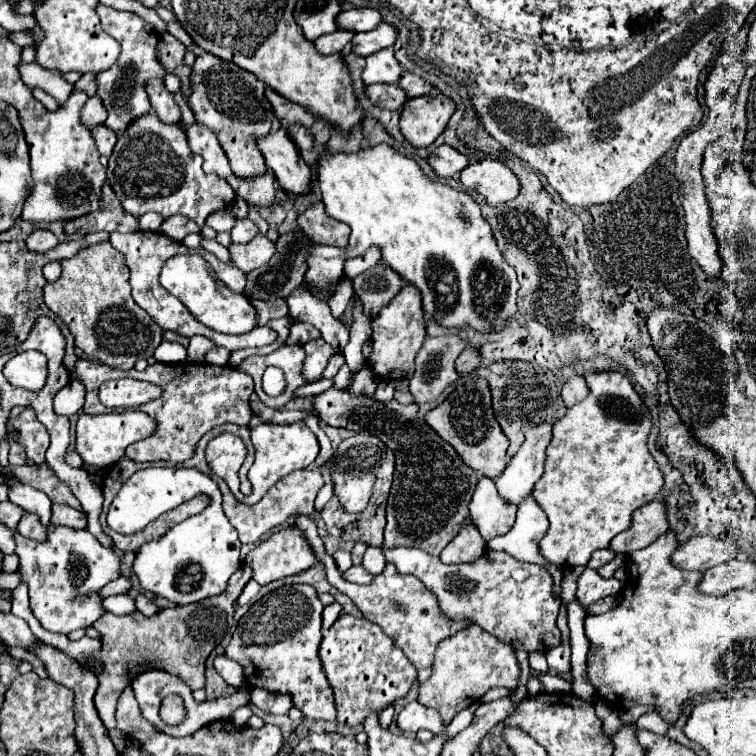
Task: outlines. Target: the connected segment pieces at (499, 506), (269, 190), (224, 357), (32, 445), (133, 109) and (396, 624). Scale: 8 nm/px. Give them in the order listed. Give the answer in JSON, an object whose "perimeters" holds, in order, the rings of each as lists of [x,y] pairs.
{"perimeters":[[[[482,477],[470,503],[470,515],[484,541],[490,541],[498,535],[504,535],[514,525],[516,507],[500,501],[494,481]]],[[[266,171],[264,175],[252,177],[252,179],[240,179],[240,177],[232,175],[228,179],[228,183],[236,191],[238,197],[242,197],[246,203],[250,203],[254,207],[270,207],[274,203],[276,189],[274,189],[272,171]]],[[[214,347],[214,349],[206,355],[206,363],[208,363],[208,365],[226,365],[226,363],[228,363],[228,357],[230,357],[230,351],[228,351],[228,349]]],[[[26,409],[14,423],[14,429],[18,429],[18,441],[28,459],[32,459],[36,465],[44,463],[44,453],[48,449],[48,431],[46,427],[36,419],[34,409]]],[[[98,5],[96,13],[100,17],[102,29],[122,45],[122,53],[116,59],[116,63],[110,69],[106,69],[104,73],[96,75],[96,81],[98,81],[96,93],[98,93],[98,97],[102,99],[102,103],[108,111],[104,125],[120,135],[128,129],[128,125],[132,125],[134,119],[150,113],[152,107],[150,107],[150,101],[148,101],[146,83],[150,79],[164,79],[166,77],[166,69],[160,63],[158,51],[156,51],[160,37],[152,29],[150,23],[146,23],[144,19],[140,19],[134,13],[116,11],[116,9],[106,7],[106,5]]],[[[306,515],[296,517],[294,525],[304,533],[306,541],[310,543],[310,547],[312,547],[312,551],[316,555],[316,559],[324,565],[326,577],[328,577],[330,585],[334,585],[338,591],[342,591],[344,595],[348,595],[354,601],[354,605],[362,611],[362,615],[366,619],[370,619],[372,623],[380,625],[380,629],[388,637],[394,639],[396,647],[400,647],[404,651],[404,655],[412,661],[412,665],[418,669],[418,681],[424,683],[430,677],[430,673],[432,673],[430,667],[434,663],[434,651],[440,645],[440,641],[444,641],[444,639],[452,637],[454,633],[458,633],[460,629],[468,627],[470,621],[458,621],[458,623],[448,621],[440,613],[440,609],[436,605],[434,593],[428,593],[428,589],[424,589],[424,585],[416,577],[412,577],[412,575],[400,575],[392,563],[388,563],[386,569],[384,569],[384,573],[380,573],[378,577],[374,577],[374,581],[370,585],[348,583],[342,577],[342,573],[338,571],[334,559],[326,553],[324,543],[322,543],[322,539],[316,533],[316,525]]]]}

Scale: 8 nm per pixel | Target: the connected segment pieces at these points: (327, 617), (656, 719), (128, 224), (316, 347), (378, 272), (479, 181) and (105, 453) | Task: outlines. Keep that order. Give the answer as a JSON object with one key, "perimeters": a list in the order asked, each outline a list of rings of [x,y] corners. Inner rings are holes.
{"perimeters":[[[[332,603],[332,605],[326,605],[326,607],[324,607],[324,613],[322,613],[322,619],[324,619],[324,629],[330,629],[330,627],[332,627],[332,623],[338,619],[340,611],[342,611],[340,603]]],[[[654,711],[650,713],[644,713],[638,721],[636,721],[636,727],[638,729],[646,729],[646,731],[652,731],[652,733],[658,733],[658,735],[666,735],[666,729],[668,729],[668,723],[662,721],[662,717]]],[[[104,183],[102,187],[102,197],[100,197],[100,209],[86,213],[82,217],[74,217],[64,221],[64,231],[66,233],[96,233],[96,231],[120,231],[120,233],[130,233],[138,229],[138,219],[132,217],[124,207],[120,205],[118,197],[112,193],[112,187]]],[[[312,339],[304,345],[304,351],[306,351],[306,361],[304,361],[304,379],[308,383],[312,381],[320,381],[322,379],[322,373],[334,353],[332,345],[328,345],[324,339]]],[[[380,261],[366,269],[364,273],[360,273],[352,281],[352,285],[358,297],[362,299],[364,313],[370,319],[374,319],[396,297],[396,293],[400,293],[404,281],[392,269],[388,269],[388,265]]],[[[482,159],[478,163],[470,163],[462,173],[460,173],[460,183],[464,189],[476,191],[484,195],[488,205],[502,205],[516,197],[520,183],[516,175],[496,159]]],[[[122,411],[110,415],[80,415],[76,425],[76,453],[84,459],[86,465],[96,465],[98,469],[108,469],[116,465],[126,447],[152,435],[156,423],[140,411]]]]}

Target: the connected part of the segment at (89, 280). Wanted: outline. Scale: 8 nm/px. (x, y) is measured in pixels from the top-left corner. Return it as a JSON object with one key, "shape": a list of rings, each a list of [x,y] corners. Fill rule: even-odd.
{"shape":[[[110,241],[88,245],[80,249],[74,257],[62,259],[60,265],[62,265],[60,279],[44,285],[44,303],[52,313],[56,313],[68,325],[70,333],[74,335],[76,347],[80,347],[86,355],[102,361],[104,365],[124,371],[132,369],[138,359],[148,359],[154,355],[154,349],[160,345],[162,329],[152,321],[152,317],[148,317],[144,309],[140,309],[132,301],[128,283],[130,271],[126,265],[126,257],[116,247],[112,247]]]}

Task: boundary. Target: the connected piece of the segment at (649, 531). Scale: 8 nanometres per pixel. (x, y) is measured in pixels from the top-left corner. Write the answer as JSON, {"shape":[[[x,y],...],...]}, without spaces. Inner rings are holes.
{"shape":[[[650,501],[648,505],[632,513],[632,525],[612,539],[610,551],[616,555],[628,555],[654,543],[662,533],[668,531],[666,509],[662,501]]]}

